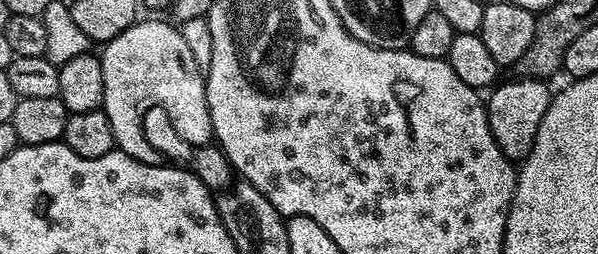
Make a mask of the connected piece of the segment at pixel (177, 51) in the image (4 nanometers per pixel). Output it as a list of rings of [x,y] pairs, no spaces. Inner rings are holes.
[[[151,17],[149,21],[145,19],[136,21],[133,26],[111,39],[102,48],[100,59],[102,61],[103,102],[101,107],[109,117],[118,150],[143,164],[161,165],[164,162],[164,156],[152,147],[143,131],[144,115],[149,109],[163,108],[171,119],[175,131],[195,149],[208,146],[212,142],[215,130],[213,121],[209,117],[205,75],[200,71],[197,61],[193,61],[193,52],[190,51],[189,45],[185,45],[182,30],[178,26],[173,27],[165,21],[155,19],[158,18]]]

